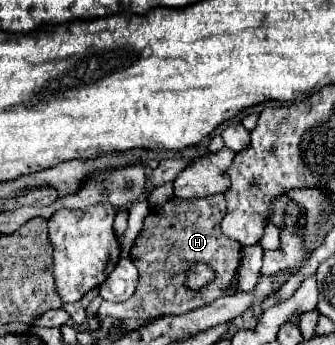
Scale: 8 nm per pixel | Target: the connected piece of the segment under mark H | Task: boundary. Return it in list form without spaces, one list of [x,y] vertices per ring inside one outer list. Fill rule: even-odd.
[[[224,195],[202,199],[168,201],[164,207],[152,207],[144,219],[144,227],[134,241],[130,259],[138,269],[138,287],[126,303],[116,307],[100,307],[102,315],[114,315],[118,321],[148,321],[162,315],[180,315],[198,307],[210,305],[232,285],[240,265],[242,245],[220,231],[220,221],[226,213]],[[192,263],[206,263],[216,271],[216,281],[194,293],[184,285],[184,273]]]

